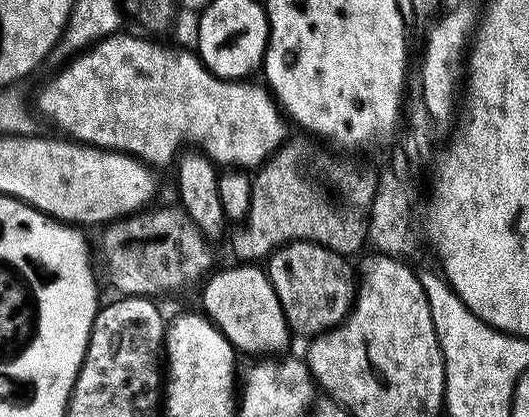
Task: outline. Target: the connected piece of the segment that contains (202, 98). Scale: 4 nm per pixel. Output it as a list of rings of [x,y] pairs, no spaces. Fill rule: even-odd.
[[[117,33],[115,35],[105,35],[103,39],[91,44],[87,50],[81,51],[79,54],[71,56],[63,65],[57,75],[52,75],[40,87],[40,92],[36,95],[36,107],[49,119],[52,123],[57,123],[61,127],[65,136],[71,137],[73,140],[79,141],[85,145],[93,147],[103,147],[106,151],[122,151],[125,155],[134,155],[137,159],[149,164],[156,163],[171,164],[173,160],[181,154],[182,147],[180,143],[188,143],[193,148],[199,149],[211,159],[212,163],[221,165],[225,163],[228,169],[256,169],[260,164],[270,156],[276,154],[285,142],[284,123],[285,116],[282,114],[281,108],[278,106],[277,100],[274,98],[267,86],[261,85],[259,82],[253,81],[233,81],[230,79],[219,79],[217,75],[213,75],[207,67],[204,66],[199,55],[195,50],[179,51],[176,47],[163,47],[160,43],[155,43],[152,39],[139,39],[136,35],[124,35],[125,33]]]

